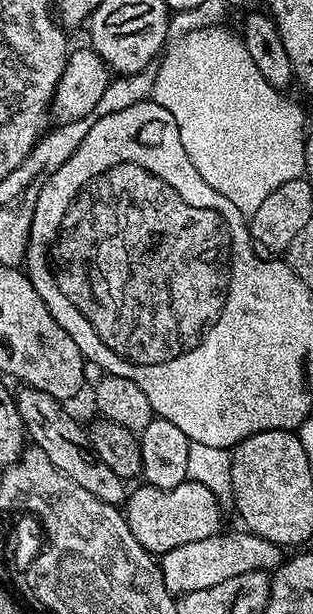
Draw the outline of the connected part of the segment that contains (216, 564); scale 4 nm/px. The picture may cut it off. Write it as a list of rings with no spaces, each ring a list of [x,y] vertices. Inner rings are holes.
[[[237,529],[238,531],[230,531],[225,533],[219,533],[212,537],[204,537],[204,541],[188,541],[188,545],[176,545],[176,549],[168,549],[160,557],[160,566],[162,569],[162,576],[164,577],[164,585],[170,590],[170,594],[175,597],[181,597],[188,593],[196,593],[196,589],[212,589],[218,587],[220,581],[228,581],[228,577],[240,577],[240,573],[256,573],[257,571],[264,571],[267,573],[273,572],[275,569],[282,566],[284,562],[284,551],[283,548],[277,547],[272,541],[268,541],[264,537],[259,535],[253,535],[251,531],[245,529]]]

